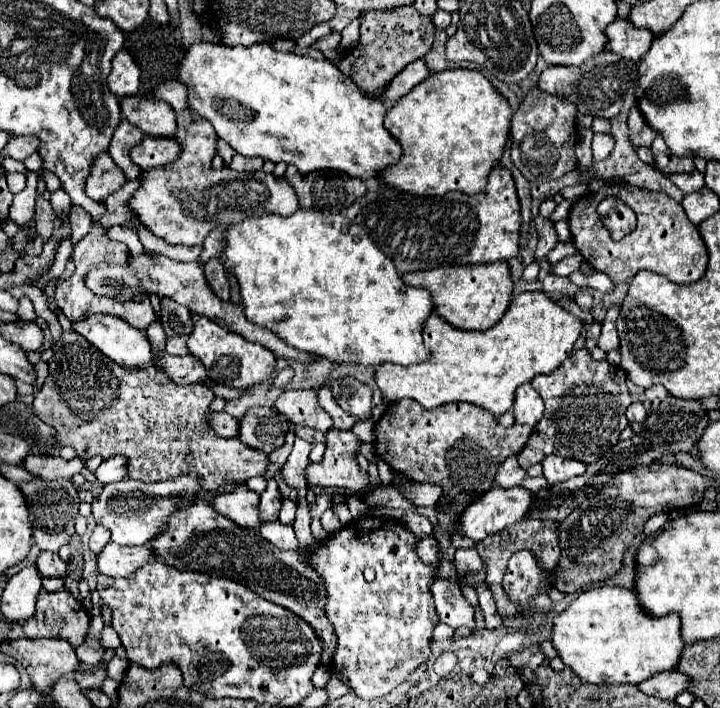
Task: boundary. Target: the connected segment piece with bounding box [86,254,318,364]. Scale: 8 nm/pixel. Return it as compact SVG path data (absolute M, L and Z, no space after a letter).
M142 254L142 256L130 256L130 262L126 266L118 266L118 264L106 264L98 266L96 270L92 270L86 278L86 286L100 296L110 296L116 300L128 300L134 298L138 292L146 292L146 294L158 294L168 296L172 300L176 300L178 304L186 306L190 312L198 314L198 316L208 316L210 320L218 322L220 326L228 328L230 332L236 332L240 336L244 336L248 342L254 344L262 344L268 350L272 350L276 356L280 358L290 358L290 360L298 360L302 364L310 364L314 360L318 360L318 356L308 354L308 352L300 352L292 346L288 346L286 342L280 340L280 336L272 334L272 330L264 328L264 326L256 326L252 322L248 322L244 318L244 306L242 302L234 304L234 302L224 302L220 298L216 298L214 290L208 286L206 278L204 278L204 270L198 262L174 262L166 256L156 256L152 258L150 254Z

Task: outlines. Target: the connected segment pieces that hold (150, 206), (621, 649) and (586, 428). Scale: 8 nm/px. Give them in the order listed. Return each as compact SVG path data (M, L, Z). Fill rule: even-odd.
M194 120L188 128L178 130L176 140L182 144L180 158L170 166L144 172L142 186L130 200L130 208L138 220L168 244L202 244L208 232L218 226L228 230L244 218L264 214L290 216L300 208L296 192L284 178L276 178L262 170L252 174L238 174L226 168L212 170L218 136L206 120Z
M602 586L580 594L562 614L554 618L552 642L554 648L558 650L558 656L564 660L564 664L570 666L582 680L594 684L598 684L600 680L608 684L618 684L618 682L640 684L660 672L670 672L678 668L686 648L680 628L682 624L676 612L666 616L650 616L640 606L636 590L628 590L620 586Z
M582 336L576 340L566 362L550 374L534 376L532 386L542 396L546 410L524 450L518 454L518 462L526 470L532 464L542 462L548 454L560 454L586 464L596 462L618 442L620 432L628 426L626 408L632 400L626 388L624 370L606 360L596 362L586 350Z

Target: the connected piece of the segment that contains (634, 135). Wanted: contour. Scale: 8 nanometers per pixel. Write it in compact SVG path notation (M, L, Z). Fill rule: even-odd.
M640 104L632 106L628 116L628 126L630 126L630 140L634 146L650 146L654 142L656 132L644 120L644 114L640 112Z

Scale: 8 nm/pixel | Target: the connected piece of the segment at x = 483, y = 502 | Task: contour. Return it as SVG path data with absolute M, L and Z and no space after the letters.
M494 486L488 494L484 494L484 498L480 498L480 502L474 502L468 510L464 510L458 532L474 542L480 542L486 536L492 536L522 520L530 512L532 498L534 494L522 486Z

